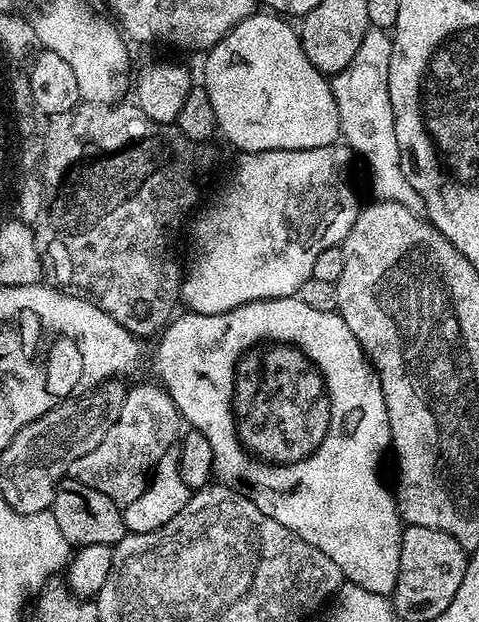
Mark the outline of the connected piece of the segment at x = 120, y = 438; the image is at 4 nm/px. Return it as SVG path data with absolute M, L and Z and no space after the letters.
M159 383L129 387L114 426L106 430L106 438L94 450L86 450L86 454L68 464L67 479L94 486L94 490L106 494L115 504L127 506L142 498L156 471L156 463L173 451L182 432L180 424L182 417L176 403Z

